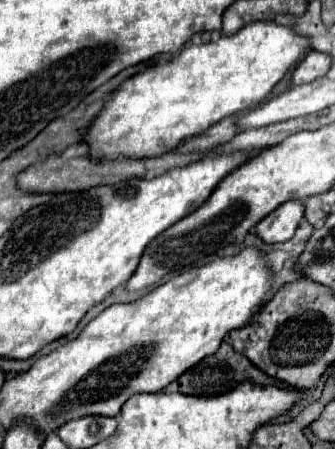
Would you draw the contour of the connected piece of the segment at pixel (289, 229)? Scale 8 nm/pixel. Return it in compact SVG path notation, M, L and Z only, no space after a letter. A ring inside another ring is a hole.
M288 200L258 222L258 236L266 244L286 242L294 236L300 220L304 218L304 206L300 200Z

